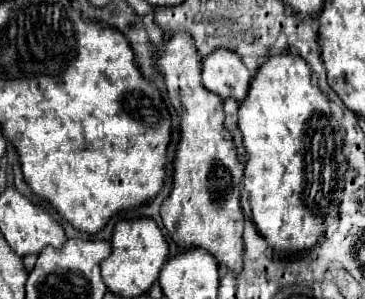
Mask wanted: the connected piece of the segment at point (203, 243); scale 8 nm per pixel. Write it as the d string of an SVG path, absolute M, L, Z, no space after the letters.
M178 33L174 39L164 41L156 57L156 65L168 87L168 97L182 119L182 139L174 165L174 189L160 213L176 245L182 249L202 247L210 251L220 265L238 275L242 271L242 231L246 221L240 207L244 165L238 161L230 131L224 129L222 99L202 87L200 61L198 51L194 51L194 41L186 33Z

